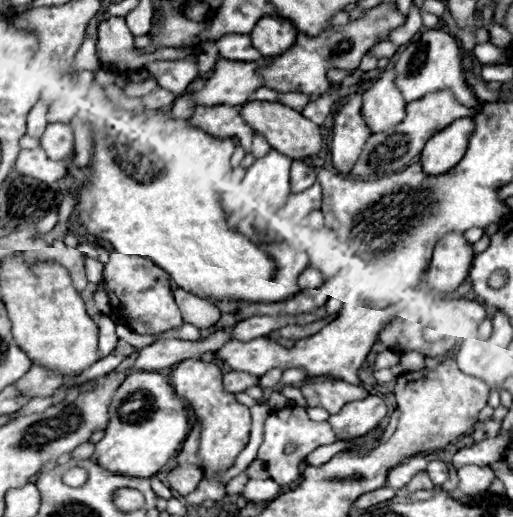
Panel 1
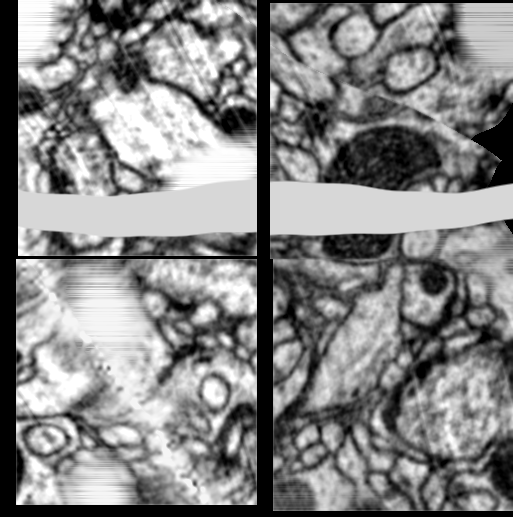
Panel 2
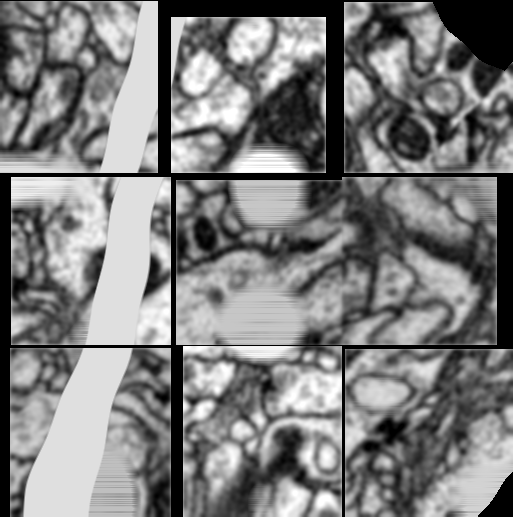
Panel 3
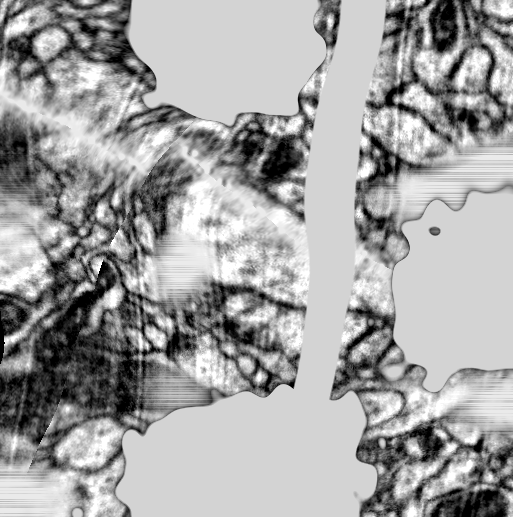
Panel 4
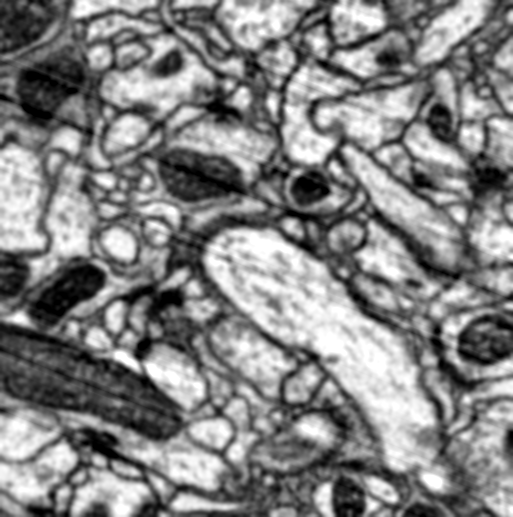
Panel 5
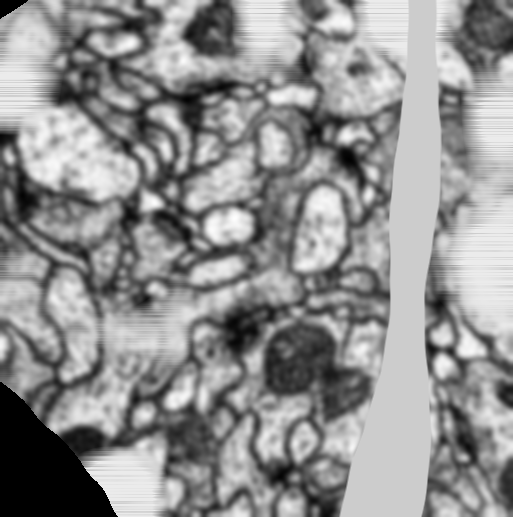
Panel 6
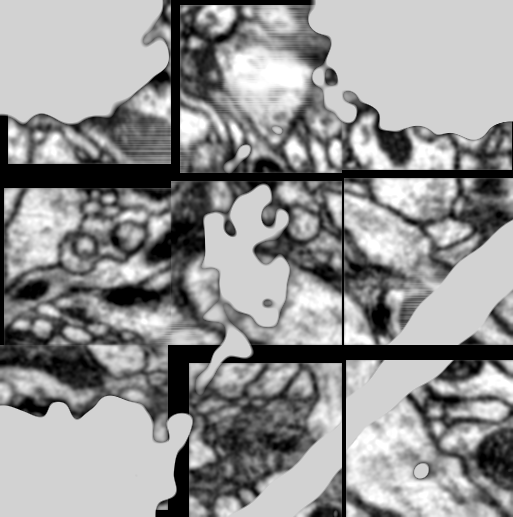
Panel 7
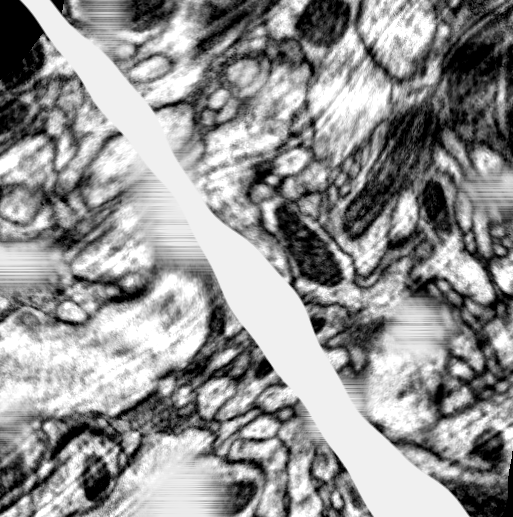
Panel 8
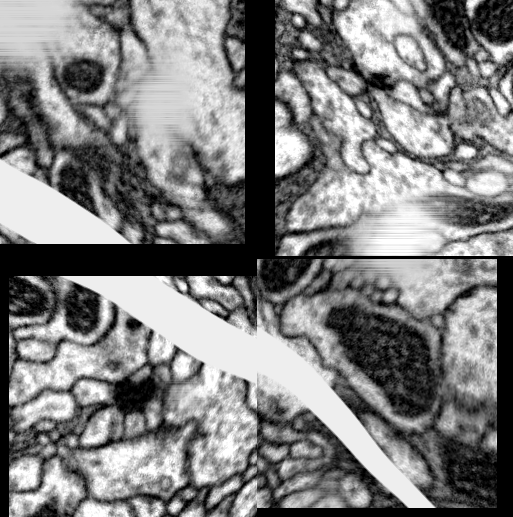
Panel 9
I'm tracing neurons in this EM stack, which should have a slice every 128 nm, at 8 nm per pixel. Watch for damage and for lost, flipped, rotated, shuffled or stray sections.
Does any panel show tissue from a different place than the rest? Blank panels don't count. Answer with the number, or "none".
6

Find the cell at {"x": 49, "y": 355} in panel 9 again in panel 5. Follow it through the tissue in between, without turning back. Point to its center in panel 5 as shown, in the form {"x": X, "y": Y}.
{"x": 472, "y": 136}

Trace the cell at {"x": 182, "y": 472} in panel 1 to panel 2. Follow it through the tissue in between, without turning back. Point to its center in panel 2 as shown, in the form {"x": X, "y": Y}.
{"x": 116, "y": 437}

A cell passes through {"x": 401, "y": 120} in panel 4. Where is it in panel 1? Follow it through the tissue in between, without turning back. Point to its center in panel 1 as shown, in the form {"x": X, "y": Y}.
{"x": 283, "y": 127}

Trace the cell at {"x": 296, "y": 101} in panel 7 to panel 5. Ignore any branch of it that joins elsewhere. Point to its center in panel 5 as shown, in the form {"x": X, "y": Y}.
{"x": 303, "y": 145}

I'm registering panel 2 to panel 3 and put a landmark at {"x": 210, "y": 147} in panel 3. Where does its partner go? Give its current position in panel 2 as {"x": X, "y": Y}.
{"x": 340, "y": 105}

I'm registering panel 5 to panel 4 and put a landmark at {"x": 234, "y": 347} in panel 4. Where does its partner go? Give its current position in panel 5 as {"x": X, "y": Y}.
{"x": 204, "y": 363}

